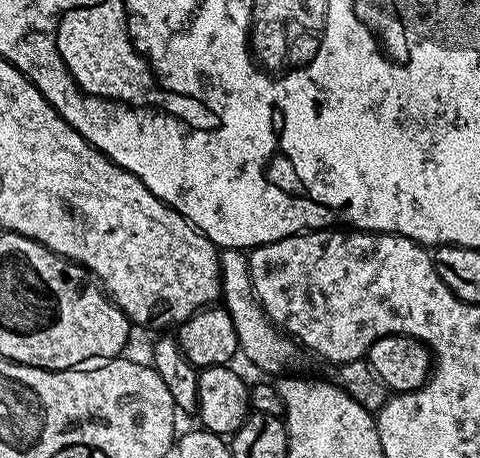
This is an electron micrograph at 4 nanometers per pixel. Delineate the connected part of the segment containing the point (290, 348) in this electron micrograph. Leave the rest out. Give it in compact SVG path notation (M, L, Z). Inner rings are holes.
M224 249L220 251L220 291L222 306L230 313L230 321L234 321L234 333L238 333L239 354L245 355L260 371L269 371L279 376L296 359L298 344L291 335L273 325L260 306L255 291L252 290L248 255L240 249Z

